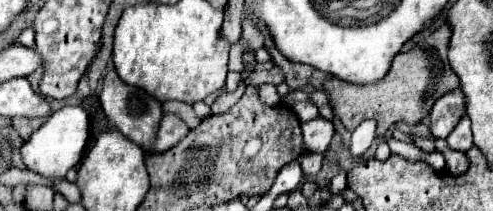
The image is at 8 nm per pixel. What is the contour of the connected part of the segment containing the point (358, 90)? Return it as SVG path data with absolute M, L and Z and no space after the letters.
M441 25L437 31L429 33L421 43L417 43L417 47L397 53L391 63L389 73L377 83L355 85L355 83L339 81L335 77L327 79L323 83L323 91L329 95L331 109L341 119L345 129L353 131L361 121L375 119L377 137L383 137L385 131L399 121L405 121L411 127L421 123L429 115L431 107L435 105L439 97L459 87L459 79L451 71L449 61L447 61L449 37L451 37L449 25Z

